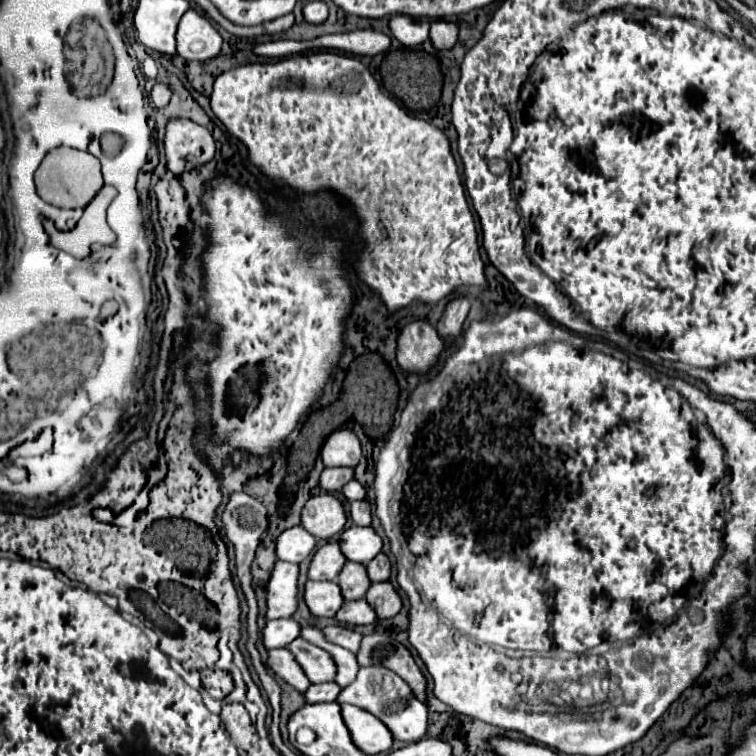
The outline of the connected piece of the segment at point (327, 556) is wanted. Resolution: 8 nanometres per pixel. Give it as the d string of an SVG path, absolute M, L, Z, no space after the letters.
M333 541L333 543L327 543L323 547L319 547L311 559L311 565L309 565L309 571L307 571L307 577L309 579L327 579L327 581L335 581L339 571L343 569L345 565L345 557L341 555L339 551L339 545Z

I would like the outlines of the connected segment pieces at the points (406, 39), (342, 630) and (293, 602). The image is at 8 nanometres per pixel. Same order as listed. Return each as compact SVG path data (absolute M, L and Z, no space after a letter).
M393 15L389 21L391 35L405 47L417 47L429 39L429 21L407 15Z
M329 625L329 627L323 627L321 631L325 631L325 639L329 639L331 643L337 643L339 647L345 647L347 651L353 651L353 653L359 651L361 635L357 631L343 625Z
M277 561L271 577L265 585L267 619L291 617L297 609L297 575L299 567L295 563Z

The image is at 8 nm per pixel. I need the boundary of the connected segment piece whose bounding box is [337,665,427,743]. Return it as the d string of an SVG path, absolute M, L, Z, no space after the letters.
M363 667L359 669L355 681L341 689L341 695L337 697L337 703L349 703L349 705L357 705L365 711L369 711L371 715L375 715L379 721L385 723L385 727L389 727L389 731L393 733L393 739L397 741L407 741L407 743L415 743L419 739L423 739L425 731L427 731L427 707L425 703L417 701L413 691L409 689L409 685L395 675L393 671L385 669L385 667Z

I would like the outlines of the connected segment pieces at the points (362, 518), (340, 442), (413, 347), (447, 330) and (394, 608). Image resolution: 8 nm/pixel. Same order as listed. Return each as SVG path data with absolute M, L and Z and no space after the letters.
M353 501L351 503L351 519L353 519L353 523L355 525L361 525L361 527L365 527L365 525L369 525L371 523L371 505L369 505L369 501Z
M341 429L329 435L321 449L325 467L355 467L361 459L361 443L355 433Z
M411 321L397 337L397 363L407 373L425 373L435 365L443 343L433 325L427 321Z
M455 297L445 305L445 311L437 323L437 331L441 337L457 337L463 331L463 323L469 313L469 299L467 297Z
M389 581L373 583L365 595L367 603L373 607L377 619L391 619L401 611L401 597Z

